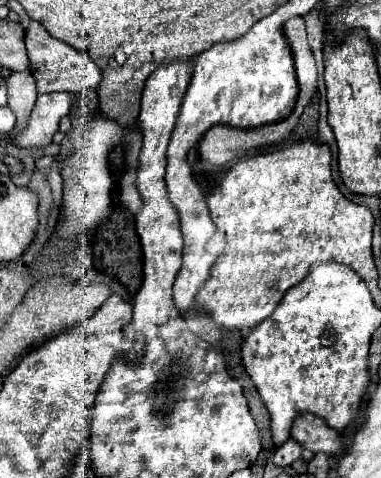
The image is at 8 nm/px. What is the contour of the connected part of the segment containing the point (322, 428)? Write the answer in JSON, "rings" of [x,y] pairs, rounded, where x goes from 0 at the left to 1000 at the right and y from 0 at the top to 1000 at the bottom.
{"rings":[[[801,864],[795,872],[785,868],[769,881],[764,893],[764,914],[774,923],[790,927],[790,935],[811,939],[816,948],[858,948],[858,952],[879,952],[885,944],[900,939],[895,927],[895,910],[858,893],[858,885],[816,864]]]}

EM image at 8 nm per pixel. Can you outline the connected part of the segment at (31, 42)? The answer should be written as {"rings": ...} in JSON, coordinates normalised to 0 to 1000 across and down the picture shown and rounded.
{"rings":[[[81,44],[76,56],[66,61],[66,90],[71,90],[76,128],[81,128],[81,153],[97,169],[102,195],[176,190],[220,197],[228,188],[249,186],[260,178],[265,149],[255,144],[255,136],[207,103],[134,77],[102,44]]]}

